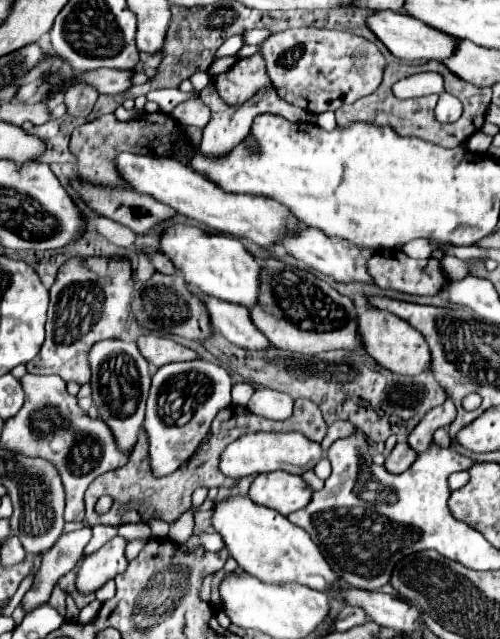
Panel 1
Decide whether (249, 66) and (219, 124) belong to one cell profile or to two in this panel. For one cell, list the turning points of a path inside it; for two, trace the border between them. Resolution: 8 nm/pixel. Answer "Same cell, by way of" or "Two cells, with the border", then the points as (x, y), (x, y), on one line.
Two cells, with the border (213, 82), (220, 97), (226, 103), (232, 105), (242, 104), (244, 101), (251, 99), (261, 88), (272, 85)

